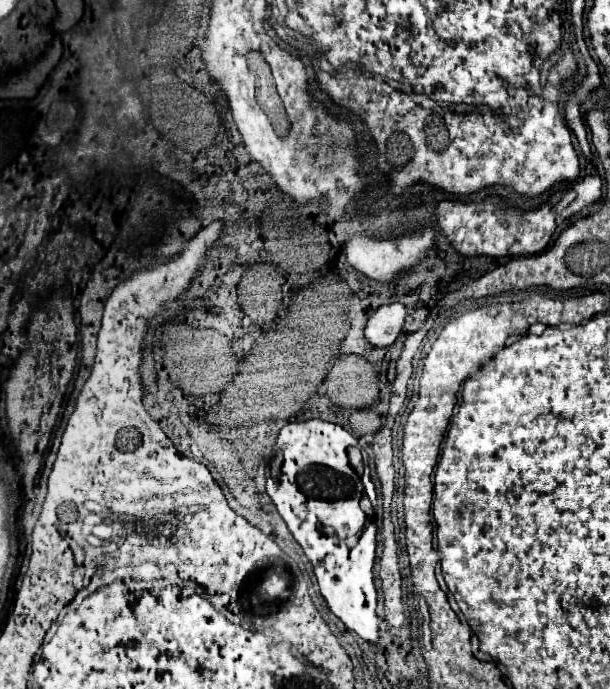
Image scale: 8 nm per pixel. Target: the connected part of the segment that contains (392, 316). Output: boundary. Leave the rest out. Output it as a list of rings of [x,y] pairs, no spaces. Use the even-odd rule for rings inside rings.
[[[402,304],[380,306],[368,318],[368,324],[366,324],[366,330],[364,330],[364,338],[372,346],[388,348],[390,344],[394,344],[394,340],[402,332],[404,318],[406,318],[406,308]]]

